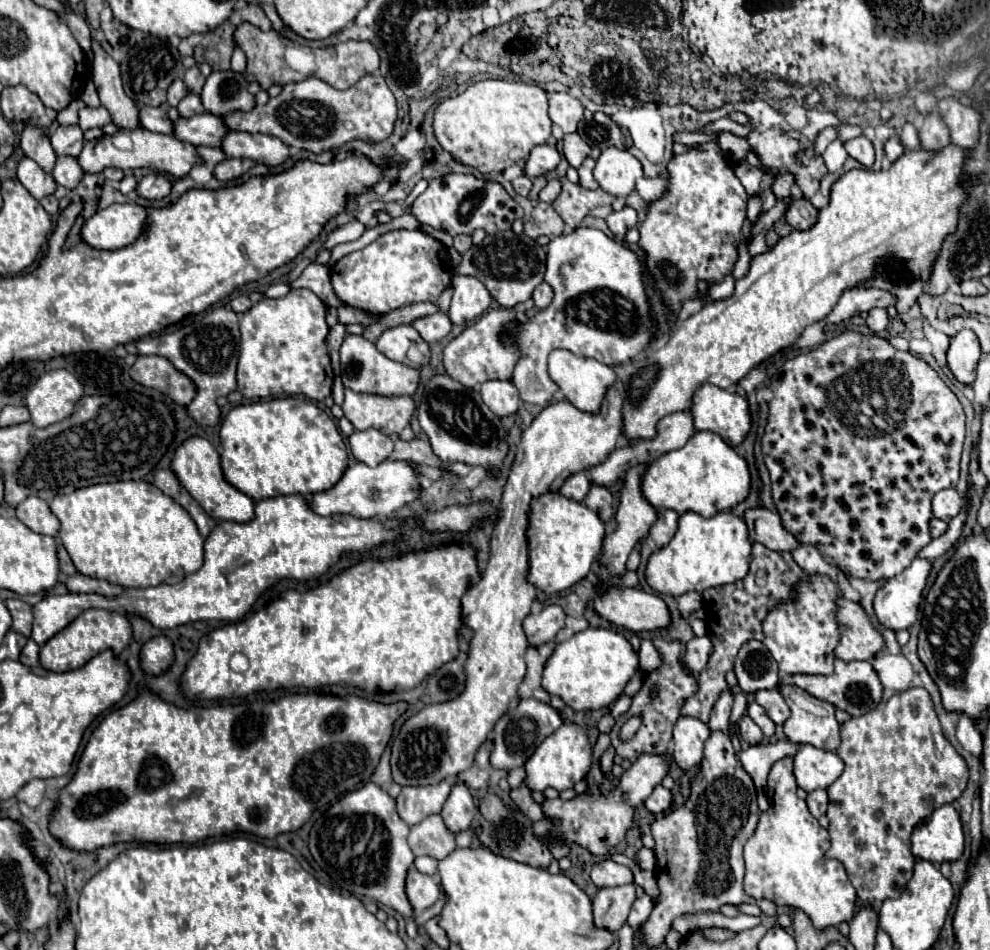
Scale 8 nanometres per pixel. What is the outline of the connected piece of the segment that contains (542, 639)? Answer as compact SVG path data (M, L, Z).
M547 605L541 613L529 615L523 621L523 631L529 645L539 647L555 639L555 635L565 627L565 613L559 605Z

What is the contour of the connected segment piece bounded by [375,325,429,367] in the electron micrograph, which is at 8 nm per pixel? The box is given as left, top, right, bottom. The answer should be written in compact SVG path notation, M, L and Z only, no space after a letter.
M411 325L387 329L387 331L375 341L375 347L377 347L385 357L389 357L389 359L393 359L393 361L397 361L397 363L415 367L415 363L411 363L411 361L407 359L407 351L409 351L411 345L415 345L415 347L425 355L425 361L429 359L429 345L419 337L419 333L417 333Z

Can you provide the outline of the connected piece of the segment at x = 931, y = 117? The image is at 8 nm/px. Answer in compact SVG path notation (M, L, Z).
M927 113L927 117L923 117L919 137L921 137L923 149L939 151L949 143L951 133L947 125L943 125L943 117L939 117L939 113Z

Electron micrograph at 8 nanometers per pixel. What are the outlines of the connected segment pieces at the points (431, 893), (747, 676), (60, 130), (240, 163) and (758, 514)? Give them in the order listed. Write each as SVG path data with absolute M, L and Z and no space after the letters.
M417 869L409 871L405 891L407 891L407 897L409 897L415 911L423 911L423 909L435 905L435 901L441 895L439 883L431 875L425 875Z
M747 641L735 659L735 675L743 693L777 689L779 667L761 641Z
M57 127L57 131L51 135L51 145L55 149L55 155L67 155L67 157L79 157L83 149L83 131L75 127Z
M225 159L215 167L215 177L219 181L233 181L233 179L239 179L241 175L245 175L253 165L255 165L255 161L251 161L251 159Z
M749 509L745 511L745 523L749 527L749 539L765 545L773 551L793 551L799 547L799 541L783 529L781 517L769 509Z

